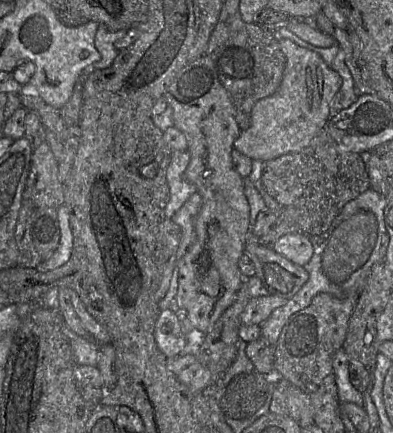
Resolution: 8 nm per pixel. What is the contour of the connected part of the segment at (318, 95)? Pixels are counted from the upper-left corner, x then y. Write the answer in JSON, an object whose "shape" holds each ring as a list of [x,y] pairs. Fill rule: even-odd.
{"shape":[[[280,39],[285,56],[283,77],[276,92],[258,100],[251,111],[251,125],[241,131],[233,143],[251,160],[263,162],[305,148],[331,118],[331,103],[341,86],[339,74],[322,57],[289,39]]]}

